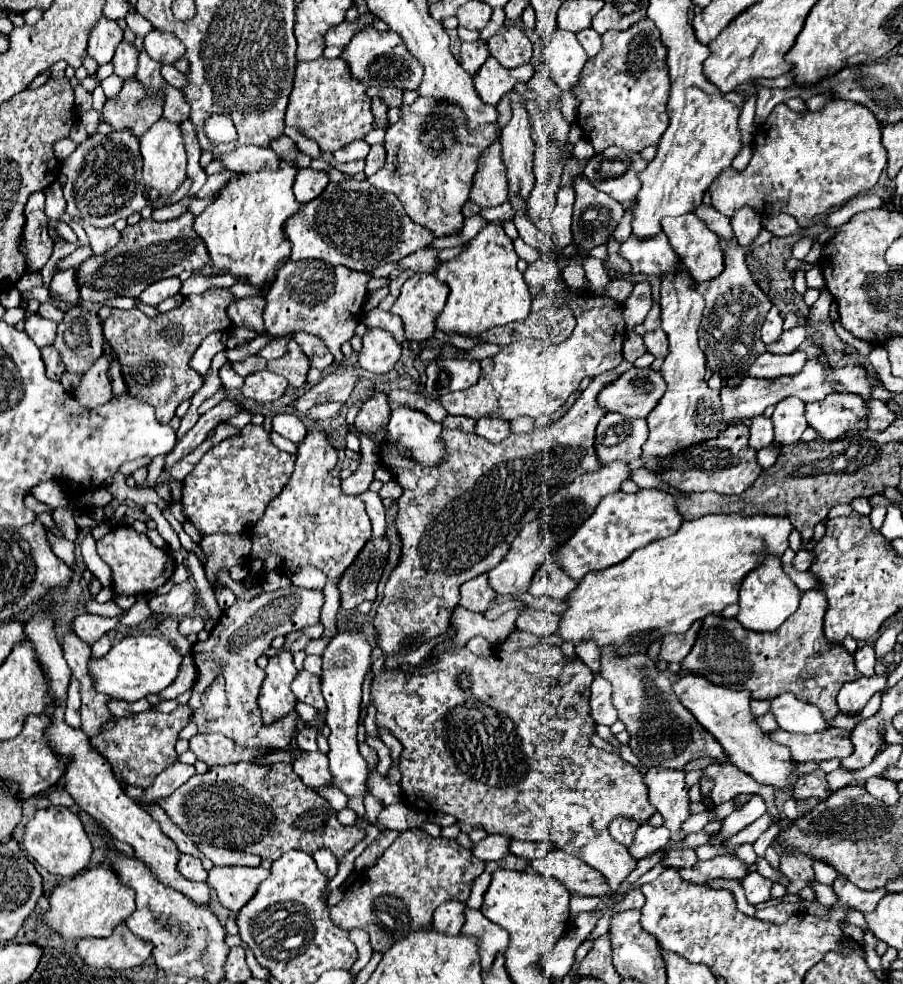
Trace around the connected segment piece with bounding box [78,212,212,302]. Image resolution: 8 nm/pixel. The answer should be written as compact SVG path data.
M184 212L176 220L156 222L156 220L140 220L134 226L126 226L122 230L122 240L102 256L88 258L78 268L78 286L80 296L90 302L106 302L114 296L130 296L138 298L142 290L150 284L180 276L180 272L196 272L208 266L212 260L208 258L208 250L204 240L192 230L196 216L192 212Z

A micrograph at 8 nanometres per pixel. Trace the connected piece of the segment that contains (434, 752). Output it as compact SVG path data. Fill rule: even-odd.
M538 644L534 648L524 648L514 654L504 654L504 652L494 652L488 658L476 658L468 648L460 650L450 650L448 654L442 654L434 664L422 666L414 670L412 674L404 674L400 668L396 670L384 670L374 676L372 684L372 700L378 708L376 724L388 728L404 746L402 756L400 756L400 788L404 794L404 800L412 804L414 808L422 812L450 812L452 816L458 816L458 822L470 824L470 826L484 826L488 834L506 834L514 840L538 840L538 842L548 842L556 848L562 848L568 854L578 856L584 860L588 866L596 868L602 872L610 884L612 890L618 888L618 884L634 870L636 860L628 854L628 850L614 842L609 834L609 824L612 818L624 816L624 818L633 818L641 825L648 821L652 814L656 814L656 808L648 802L648 790L642 782L642 774L638 768L632 768L628 762L622 758L608 754L596 746L592 746L590 736L596 732L596 722L590 716L590 684L592 684L592 672L586 664L582 664L578 658L576 660L566 660L560 652L558 646L550 644ZM555 678L558 680L556 686L546 686L544 680Z

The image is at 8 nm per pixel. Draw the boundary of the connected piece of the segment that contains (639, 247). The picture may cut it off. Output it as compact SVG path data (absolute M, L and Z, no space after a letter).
M662 232L656 234L656 238L648 240L630 236L620 246L620 254L630 262L630 274L652 274L660 278L664 274L684 272L678 254L672 250L668 238Z

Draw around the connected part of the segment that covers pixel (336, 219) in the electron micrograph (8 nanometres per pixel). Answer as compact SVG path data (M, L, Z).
M368 180L330 182L318 198L304 204L298 214L288 218L284 234L292 244L292 260L318 258L360 272L372 272L382 264L402 260L436 240L432 230L424 230L408 218L404 206L394 194L374 188Z

